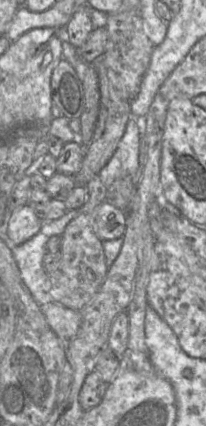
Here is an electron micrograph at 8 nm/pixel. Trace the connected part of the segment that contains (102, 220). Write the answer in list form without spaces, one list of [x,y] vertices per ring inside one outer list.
[[[105,201],[93,212],[95,233],[102,240],[122,238],[126,230],[126,213],[124,210]]]

